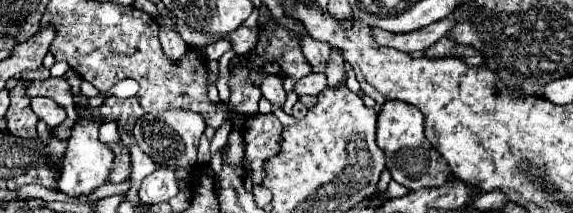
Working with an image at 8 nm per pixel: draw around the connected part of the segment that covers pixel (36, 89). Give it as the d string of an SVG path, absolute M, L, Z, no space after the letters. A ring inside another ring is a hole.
M48 78L48 80L34 80L28 86L28 96L48 96L56 100L68 114L66 126L72 128L76 122L76 110L74 110L74 100L70 96L70 86L66 86L64 78Z

